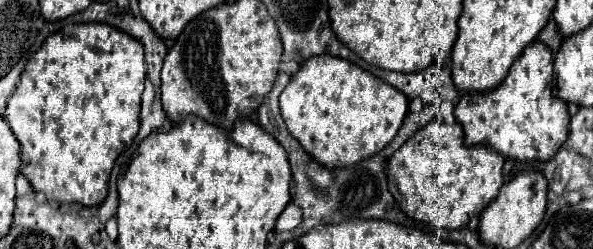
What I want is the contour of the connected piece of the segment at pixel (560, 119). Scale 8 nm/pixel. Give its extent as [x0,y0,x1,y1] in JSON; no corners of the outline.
[455,41,569,161]

